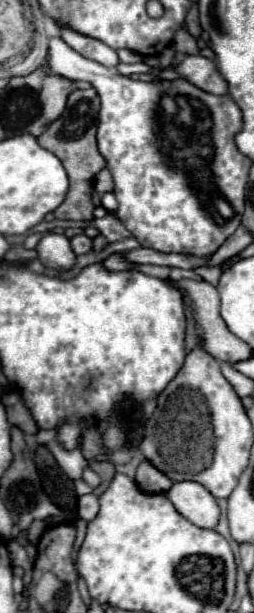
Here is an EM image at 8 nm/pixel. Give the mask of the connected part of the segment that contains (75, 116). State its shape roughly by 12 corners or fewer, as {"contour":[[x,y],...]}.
{"contour":[[96,89],[70,93],[68,109],[38,137],[70,177],[56,219],[94,219]]}

